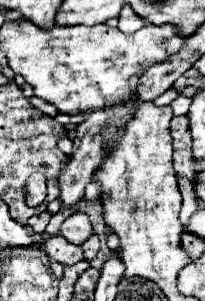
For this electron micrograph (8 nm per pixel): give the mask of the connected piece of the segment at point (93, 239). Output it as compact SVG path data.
M92 233L92 235L90 235L90 239L88 239L88 241L82 245L82 249L84 249L86 261L92 261L92 259L96 257L98 249L100 249L100 241L98 241L98 235L96 235L96 233Z

